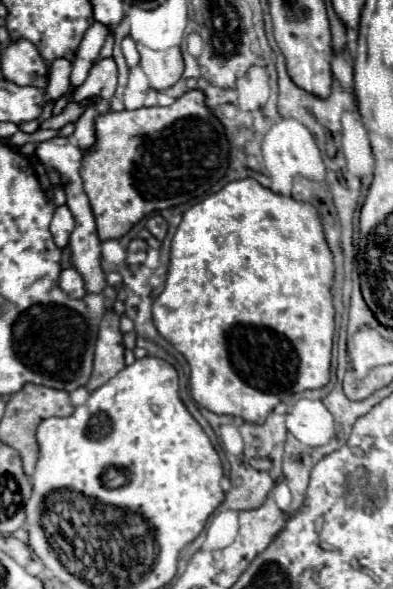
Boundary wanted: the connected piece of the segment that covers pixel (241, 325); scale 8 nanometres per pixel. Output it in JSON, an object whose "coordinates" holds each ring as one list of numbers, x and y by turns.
{"coordinates":[[243,178,229,182,219,192,211,194,203,202,191,206,173,236,171,244,171,262,167,270,167,280,163,292,153,302,153,324,157,332,175,346,177,352,185,356,191,368,189,376,189,390,195,402,215,414,229,414,239,416,245,422,251,424,263,424,267,414,285,398,297,392,321,388,329,382,329,362,331,362,331,342,333,342,333,330,335,330,335,310,333,310,333,298,331,298,331,284,333,284,333,254,325,242,323,226,319,212,313,204,297,202,291,196,281,196,271,192,269,188,261,186,253,178]]}

